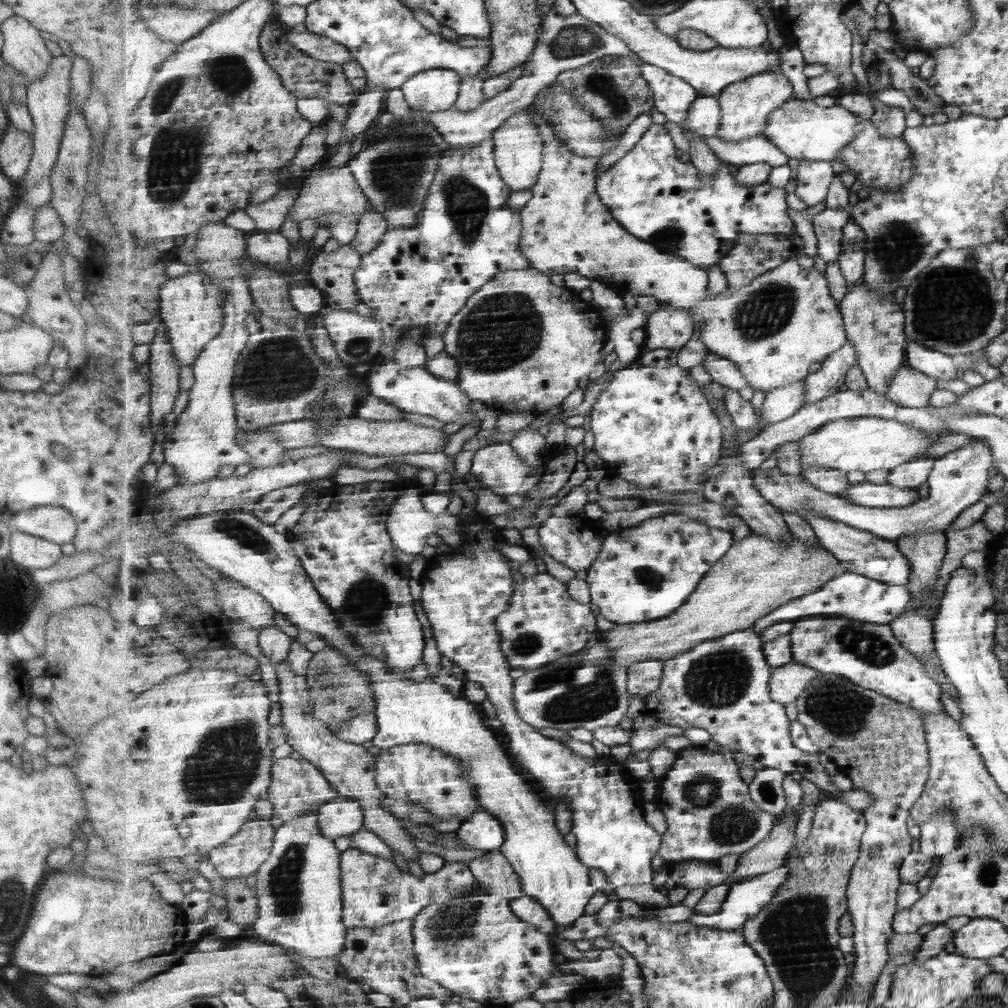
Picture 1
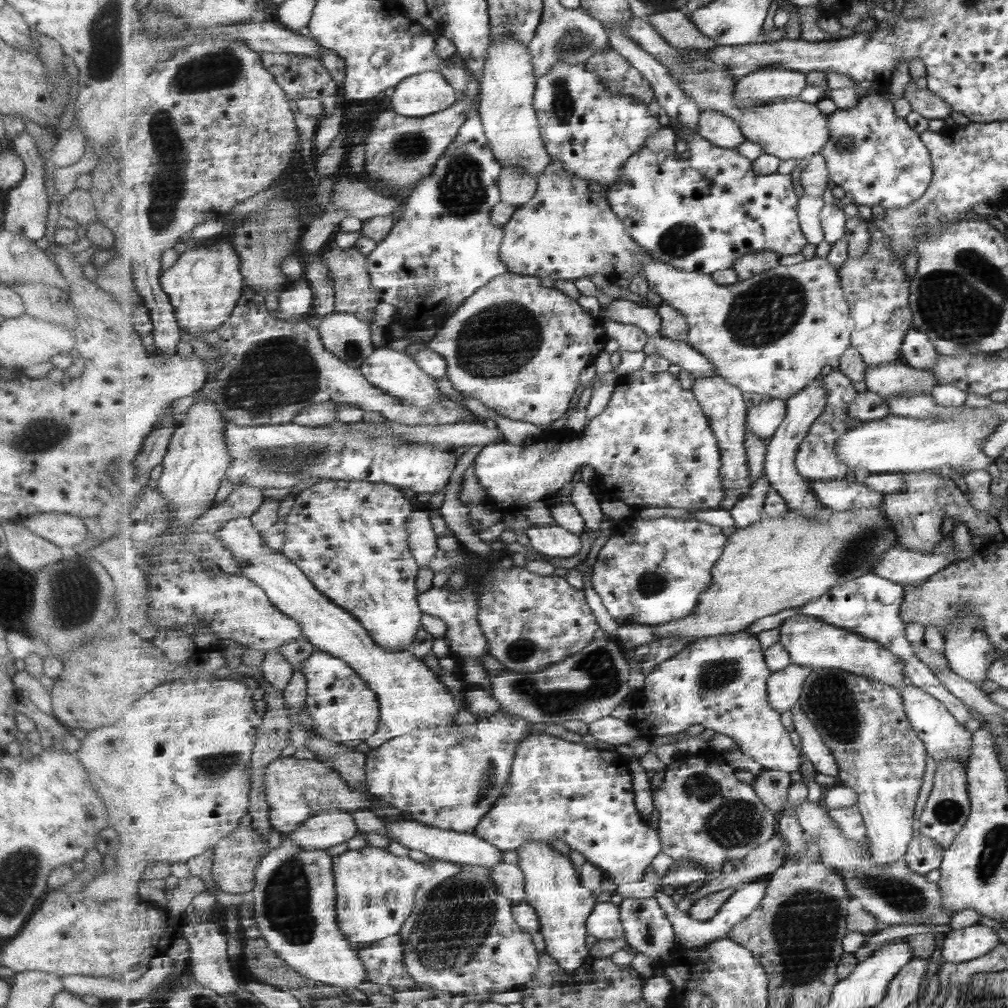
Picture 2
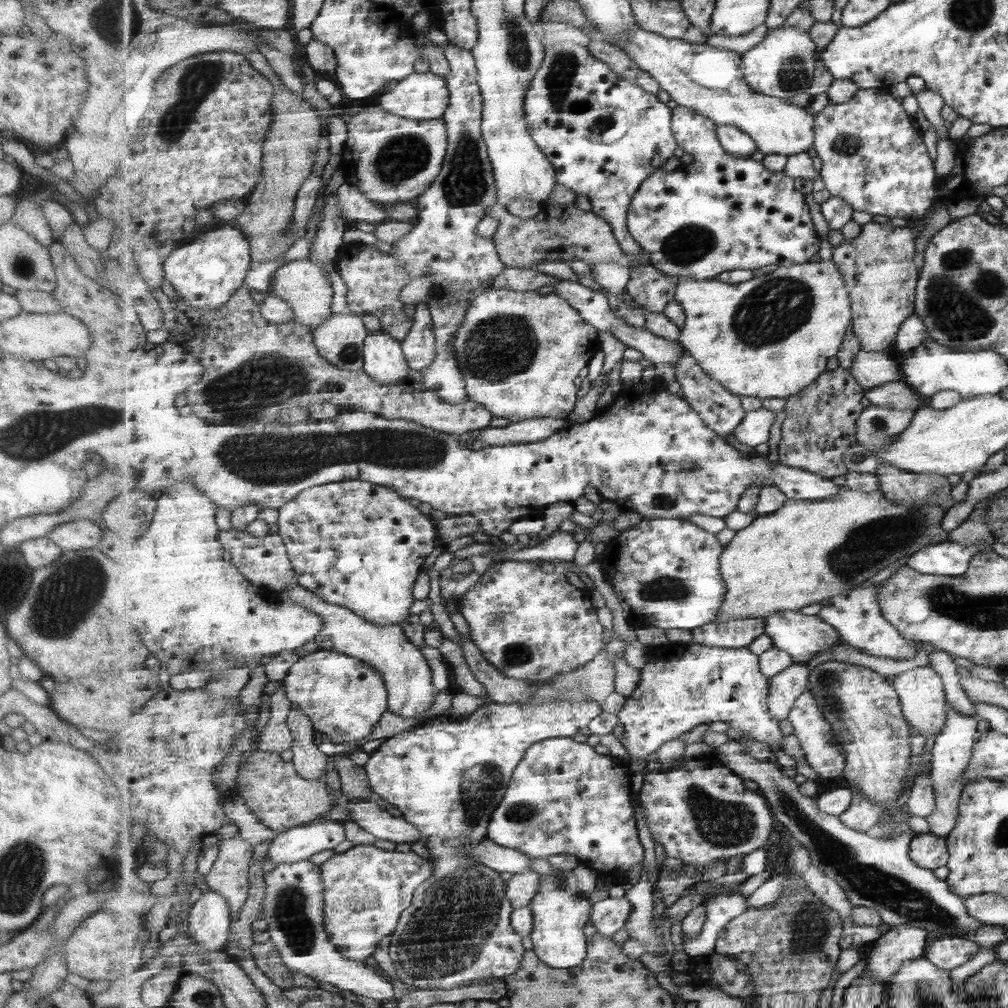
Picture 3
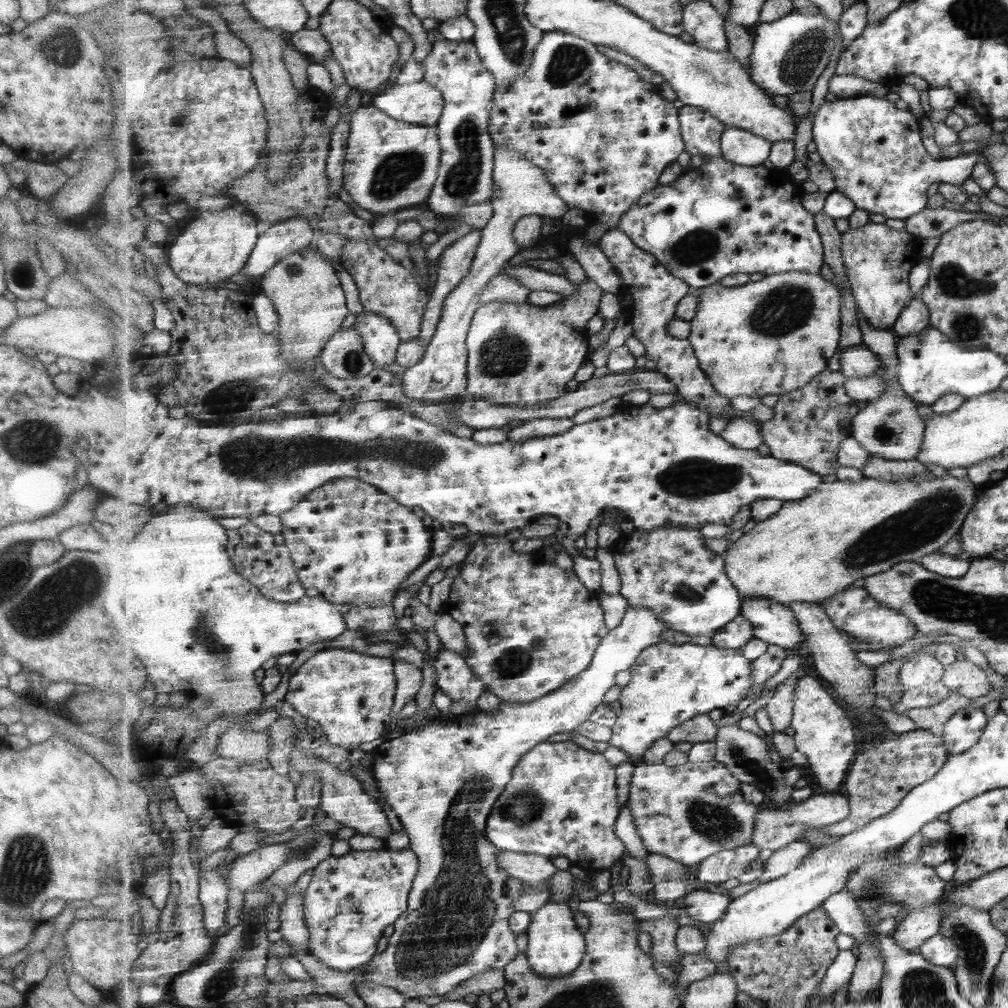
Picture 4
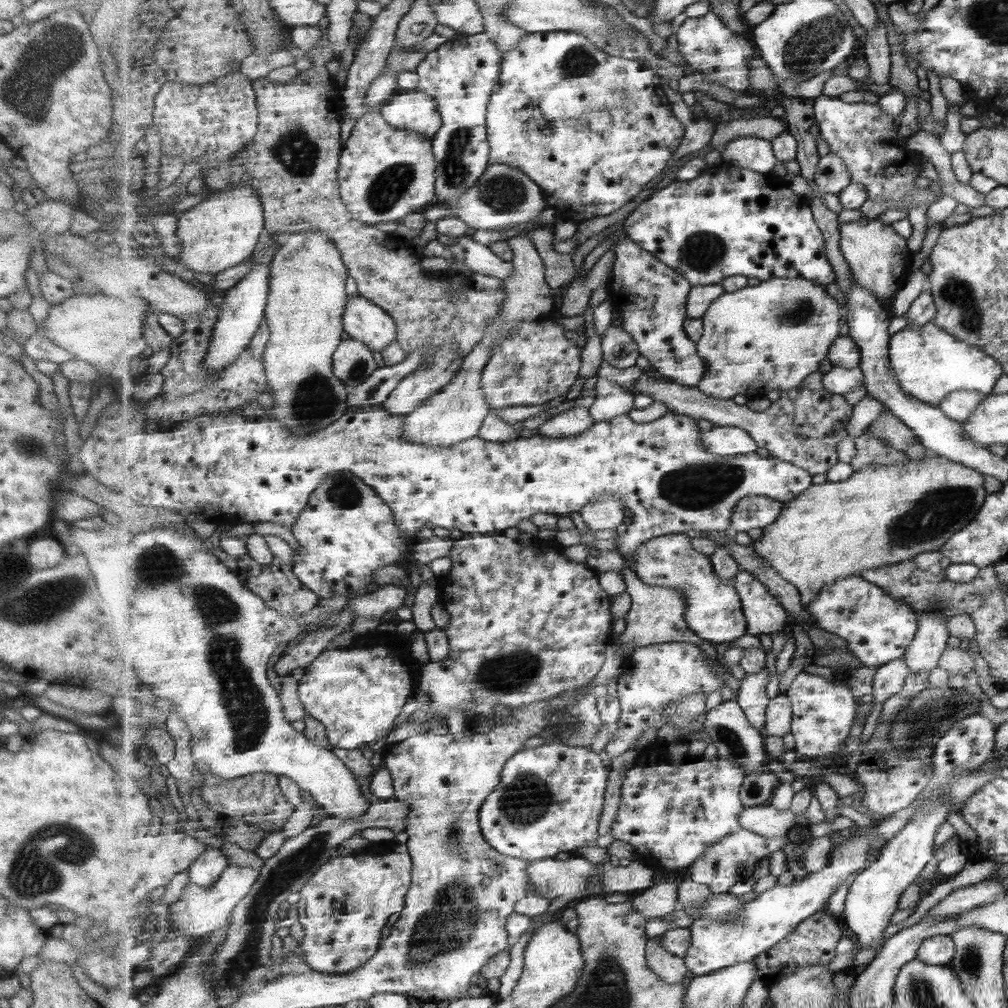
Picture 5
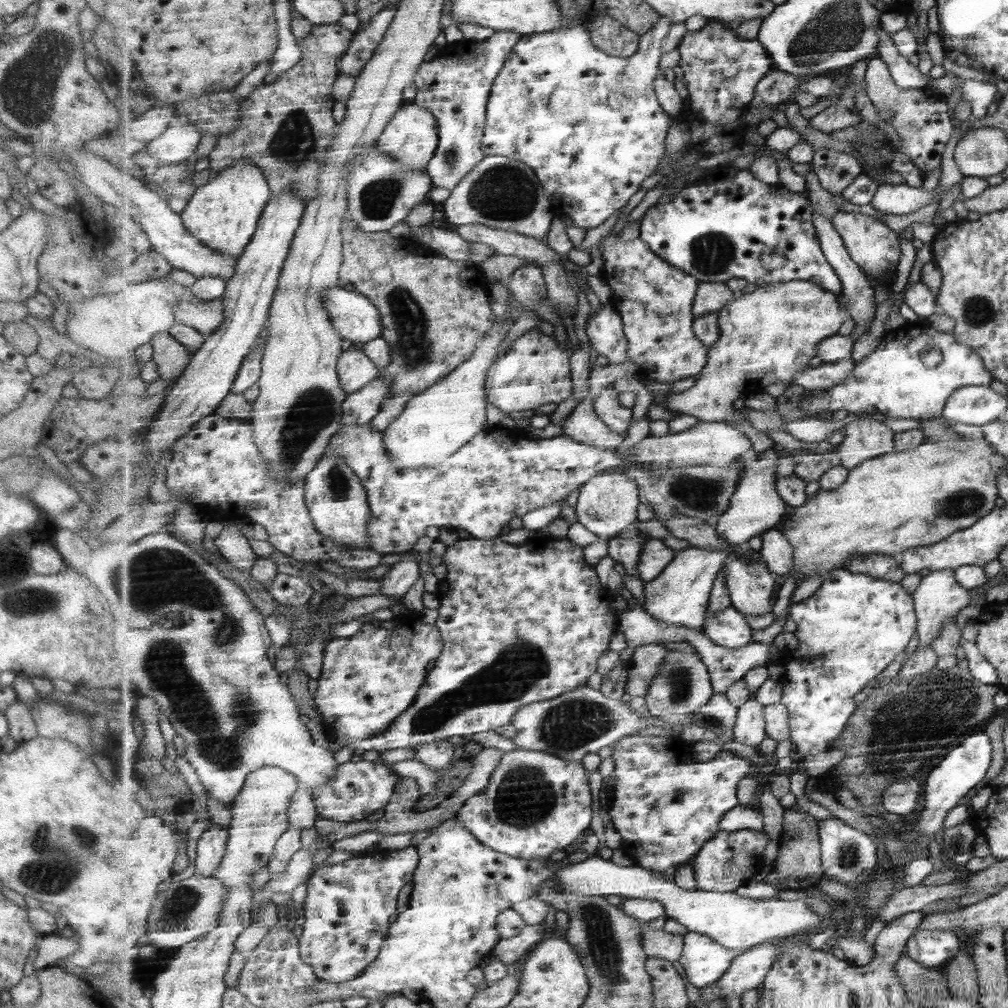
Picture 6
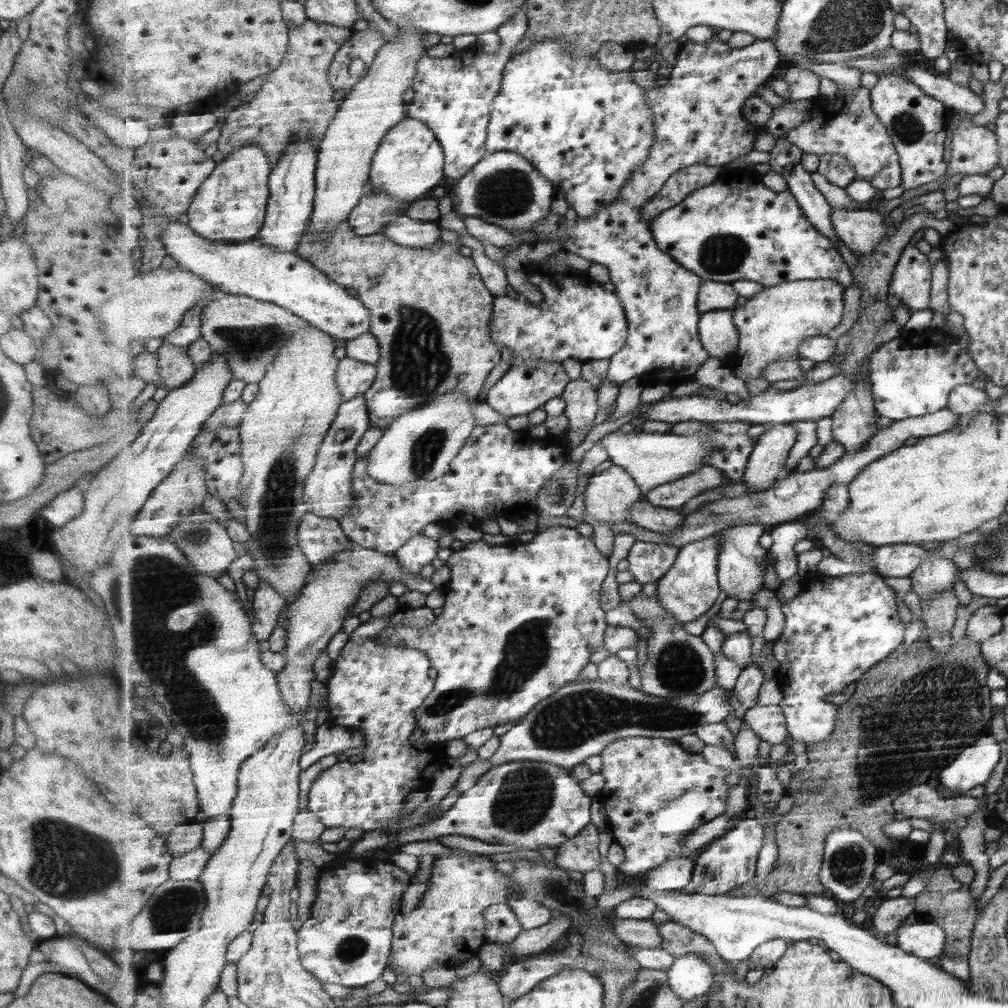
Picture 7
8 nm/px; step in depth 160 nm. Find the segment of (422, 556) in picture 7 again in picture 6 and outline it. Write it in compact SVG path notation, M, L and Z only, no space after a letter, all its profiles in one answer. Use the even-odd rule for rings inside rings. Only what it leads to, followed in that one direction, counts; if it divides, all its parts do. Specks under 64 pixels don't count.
M413 551L401 562L394 564L381 578L382 587L380 593L391 599L401 599L401 596L411 590L411 586L421 578L419 561L412 557Z

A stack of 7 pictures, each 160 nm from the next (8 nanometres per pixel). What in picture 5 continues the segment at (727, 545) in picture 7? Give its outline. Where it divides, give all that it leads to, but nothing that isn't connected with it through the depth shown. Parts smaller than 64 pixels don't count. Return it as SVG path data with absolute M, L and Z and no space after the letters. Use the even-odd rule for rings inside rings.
M745 570L735 577L735 582L746 614L748 634L759 638L761 634L773 636L785 632L787 611L768 586Z

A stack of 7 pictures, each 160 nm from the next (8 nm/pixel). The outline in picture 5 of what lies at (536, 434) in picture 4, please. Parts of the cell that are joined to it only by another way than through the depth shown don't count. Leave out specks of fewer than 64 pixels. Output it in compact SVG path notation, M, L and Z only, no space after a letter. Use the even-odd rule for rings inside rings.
M573 406L568 411L557 413L547 419L538 428L538 434L544 437L572 437L585 432L595 424L591 411L584 406Z

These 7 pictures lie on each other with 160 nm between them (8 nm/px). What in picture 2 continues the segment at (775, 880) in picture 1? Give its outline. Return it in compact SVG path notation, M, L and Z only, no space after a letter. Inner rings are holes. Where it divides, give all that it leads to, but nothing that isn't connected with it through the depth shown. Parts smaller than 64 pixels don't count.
M767 879L748 883L735 890L730 894L730 897L725 899L726 903L721 907L721 910L715 915L715 918L703 922L702 920L695 920L688 911L679 910L676 903L672 901L669 895L662 893L658 890L655 894L655 899L659 902L659 906L667 912L671 924L673 924L673 930L675 930L675 943L676 946L683 946L687 950L701 950L705 946L709 946L711 942L717 942L727 938L727 935L733 931L733 928L740 922L743 922L746 918L749 918L751 914L754 914L760 904L768 893Z

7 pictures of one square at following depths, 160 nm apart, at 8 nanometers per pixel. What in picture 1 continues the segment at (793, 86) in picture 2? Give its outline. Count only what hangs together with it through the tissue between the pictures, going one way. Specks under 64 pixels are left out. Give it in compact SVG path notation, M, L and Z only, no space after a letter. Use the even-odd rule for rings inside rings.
M765 71L745 80L737 81L724 89L720 97L722 106L721 128L718 138L721 142L741 142L754 136L761 136L768 128L767 121L774 110L781 108L793 94L793 86L784 75Z

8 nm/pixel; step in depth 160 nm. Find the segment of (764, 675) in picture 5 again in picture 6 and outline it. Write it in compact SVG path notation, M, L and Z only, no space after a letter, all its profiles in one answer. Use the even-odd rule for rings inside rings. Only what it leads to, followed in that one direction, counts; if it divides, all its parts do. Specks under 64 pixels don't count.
M752 693L751 698L740 706L734 736L736 744L757 747L767 737L765 705Z

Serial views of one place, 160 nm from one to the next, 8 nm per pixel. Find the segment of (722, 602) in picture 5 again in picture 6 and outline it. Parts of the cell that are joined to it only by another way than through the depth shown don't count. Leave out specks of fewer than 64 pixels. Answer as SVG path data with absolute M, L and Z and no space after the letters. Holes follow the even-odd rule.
M735 606L724 608L714 617L706 617L703 630L715 644L729 648L747 646L753 638L748 618Z

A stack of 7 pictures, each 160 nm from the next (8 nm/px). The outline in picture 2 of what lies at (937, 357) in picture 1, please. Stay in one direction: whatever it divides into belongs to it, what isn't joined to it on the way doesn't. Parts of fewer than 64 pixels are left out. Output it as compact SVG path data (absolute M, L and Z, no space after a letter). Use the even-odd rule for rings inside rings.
M915 328L903 341L902 362L919 370L929 371L937 363L937 351L928 336Z

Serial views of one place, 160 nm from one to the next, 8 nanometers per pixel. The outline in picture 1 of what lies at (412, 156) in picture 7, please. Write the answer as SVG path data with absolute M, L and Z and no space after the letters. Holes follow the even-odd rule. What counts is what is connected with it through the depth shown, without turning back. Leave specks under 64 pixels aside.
M431 69L410 78L401 90L413 110L437 112L453 108L463 77L454 70Z

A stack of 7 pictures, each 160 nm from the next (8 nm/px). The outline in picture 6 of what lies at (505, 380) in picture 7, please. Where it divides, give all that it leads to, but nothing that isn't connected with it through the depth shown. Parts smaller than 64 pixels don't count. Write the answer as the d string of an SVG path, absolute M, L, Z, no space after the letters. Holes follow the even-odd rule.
M536 328L530 329L517 337L505 355L489 369L486 381L488 402L506 413L535 410L549 403L563 403L573 395L572 358L569 355L552 336L545 336Z

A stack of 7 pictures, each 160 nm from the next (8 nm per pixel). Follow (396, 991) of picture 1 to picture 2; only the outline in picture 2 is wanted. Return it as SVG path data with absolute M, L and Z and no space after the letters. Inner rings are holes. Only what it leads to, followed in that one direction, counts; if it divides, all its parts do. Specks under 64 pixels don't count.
M391 936L358 952L367 971L367 980L375 984L389 984L397 992L415 989L416 980L408 973L401 936Z

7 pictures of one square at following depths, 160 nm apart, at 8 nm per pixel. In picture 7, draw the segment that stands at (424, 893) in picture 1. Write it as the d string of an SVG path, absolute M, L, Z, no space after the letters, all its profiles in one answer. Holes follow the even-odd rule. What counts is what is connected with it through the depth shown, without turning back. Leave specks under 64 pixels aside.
M396 859L350 860L339 868L326 867L320 876L318 897L312 908L311 918L299 930L298 950L303 966L325 984L361 988L381 979L393 952L394 922L401 913L401 898L403 892L411 886L411 880L411 874L407 874Z

